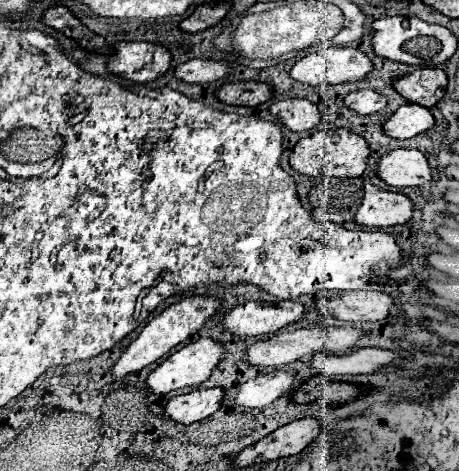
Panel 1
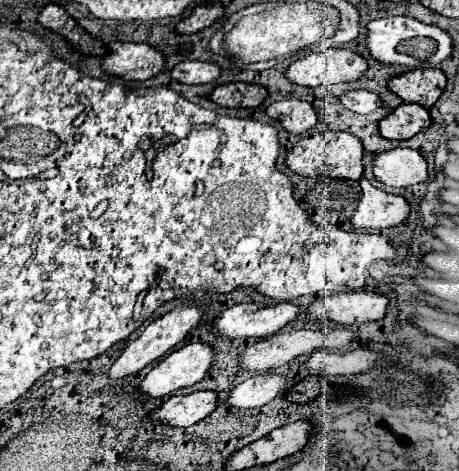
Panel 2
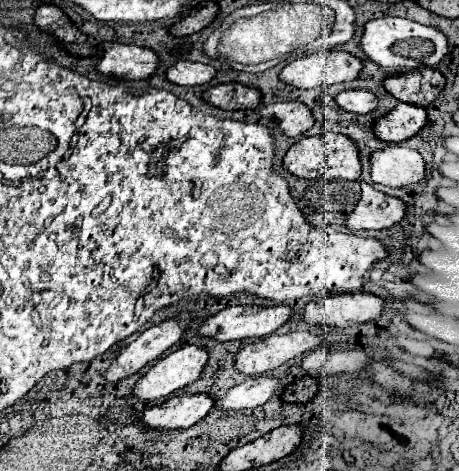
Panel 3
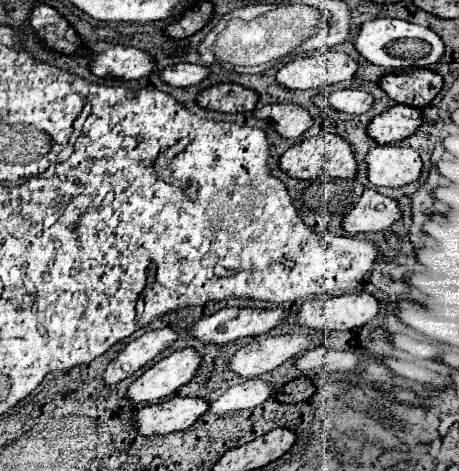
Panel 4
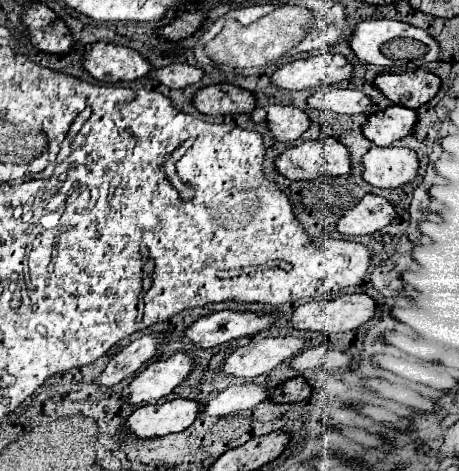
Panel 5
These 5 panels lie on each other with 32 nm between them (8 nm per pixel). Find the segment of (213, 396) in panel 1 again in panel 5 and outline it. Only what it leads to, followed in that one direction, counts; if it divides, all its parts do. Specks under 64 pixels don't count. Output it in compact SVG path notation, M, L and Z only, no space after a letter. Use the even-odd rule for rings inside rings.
M174 398L164 404L140 406L128 418L126 428L140 438L182 432L196 420L198 414L202 414L202 408L202 402L188 398Z

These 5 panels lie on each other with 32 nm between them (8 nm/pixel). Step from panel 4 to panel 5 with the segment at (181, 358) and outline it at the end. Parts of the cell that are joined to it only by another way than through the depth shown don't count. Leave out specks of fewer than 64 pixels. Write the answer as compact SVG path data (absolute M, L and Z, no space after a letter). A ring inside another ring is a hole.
M186 350L176 352L166 360L158 360L124 388L122 398L130 404L156 404L192 374L194 362L194 356Z

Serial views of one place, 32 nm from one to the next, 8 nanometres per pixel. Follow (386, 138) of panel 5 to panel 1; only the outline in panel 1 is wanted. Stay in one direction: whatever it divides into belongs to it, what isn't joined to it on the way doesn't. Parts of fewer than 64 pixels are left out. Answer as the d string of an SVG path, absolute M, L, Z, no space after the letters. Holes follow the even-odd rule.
M404 104L386 122L382 122L384 132L398 140L408 140L416 134L428 132L430 128L434 128L434 124L434 114L418 104Z

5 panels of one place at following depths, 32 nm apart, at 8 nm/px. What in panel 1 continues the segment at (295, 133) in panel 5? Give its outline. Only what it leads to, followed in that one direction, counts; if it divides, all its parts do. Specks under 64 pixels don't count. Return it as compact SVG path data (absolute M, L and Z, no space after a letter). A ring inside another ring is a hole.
M292 98L274 102L270 106L270 112L274 116L280 116L280 120L294 132L306 132L320 124L320 108L310 100Z

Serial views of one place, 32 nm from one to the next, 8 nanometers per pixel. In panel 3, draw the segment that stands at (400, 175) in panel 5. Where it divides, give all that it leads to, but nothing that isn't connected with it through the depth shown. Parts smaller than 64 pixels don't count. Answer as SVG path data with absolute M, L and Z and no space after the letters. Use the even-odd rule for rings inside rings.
M384 148L376 150L372 156L372 180L384 186L400 188L416 184L426 176L426 164L422 156L412 148Z

